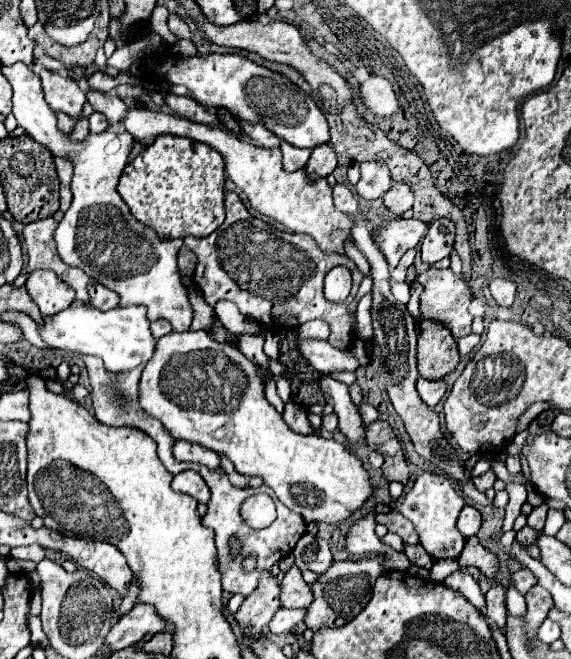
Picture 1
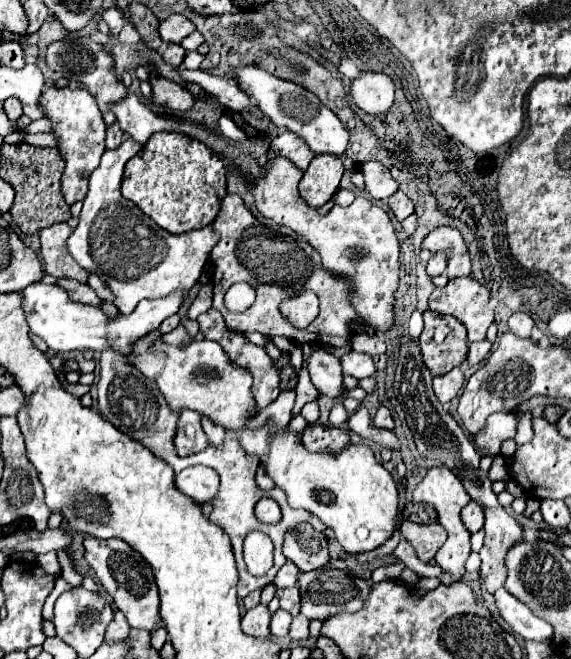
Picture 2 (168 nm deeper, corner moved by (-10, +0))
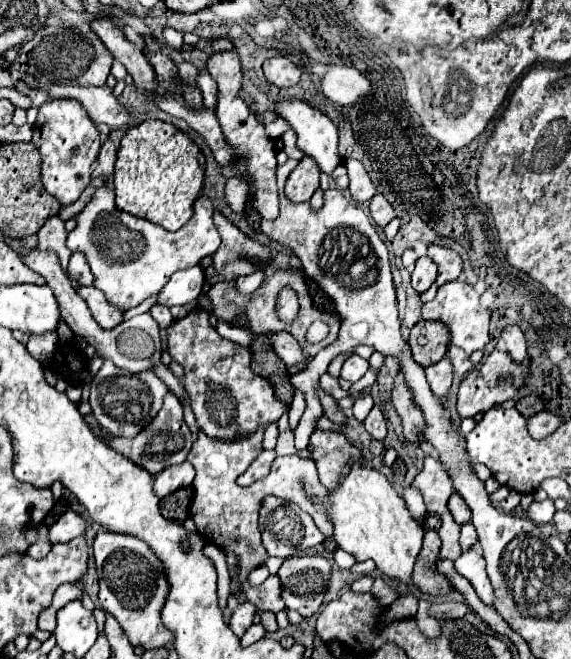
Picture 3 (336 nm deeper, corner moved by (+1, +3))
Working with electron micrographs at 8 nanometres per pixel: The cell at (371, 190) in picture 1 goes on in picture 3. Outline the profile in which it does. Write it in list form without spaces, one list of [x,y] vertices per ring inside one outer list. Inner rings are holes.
[[[346,159],[346,169],[348,169],[348,177],[350,177],[350,185],[348,185],[350,195],[358,203],[370,201],[376,193],[376,187],[374,187],[372,179],[368,177],[364,165],[358,159]]]

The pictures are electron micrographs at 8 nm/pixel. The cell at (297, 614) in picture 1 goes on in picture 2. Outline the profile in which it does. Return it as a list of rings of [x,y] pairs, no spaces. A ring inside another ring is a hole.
[[[277,610],[275,614],[273,614],[273,618],[271,618],[271,634],[273,636],[287,636],[287,632],[289,632],[289,624],[291,624],[291,614],[289,612],[285,612],[285,610]]]

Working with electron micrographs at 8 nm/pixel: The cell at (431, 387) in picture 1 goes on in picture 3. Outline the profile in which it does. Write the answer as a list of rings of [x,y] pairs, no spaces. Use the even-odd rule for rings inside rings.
[[[444,357],[442,361],[438,361],[436,365],[426,367],[426,379],[430,383],[432,393],[438,399],[448,393],[448,389],[452,385],[452,377],[454,377],[454,371],[452,371],[452,363],[450,363],[448,357]]]

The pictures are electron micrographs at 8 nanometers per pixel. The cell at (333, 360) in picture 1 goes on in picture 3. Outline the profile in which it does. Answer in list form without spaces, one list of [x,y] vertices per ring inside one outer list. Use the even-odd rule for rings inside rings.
[[[350,355],[346,361],[344,361],[344,365],[342,365],[342,373],[340,373],[340,377],[342,379],[348,379],[348,381],[358,381],[366,371],[368,371],[368,361],[366,359],[362,359],[362,357],[358,357],[358,355]]]

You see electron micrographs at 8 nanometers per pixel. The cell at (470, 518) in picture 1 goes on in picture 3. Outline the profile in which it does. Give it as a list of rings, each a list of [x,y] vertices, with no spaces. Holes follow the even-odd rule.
[[[452,493],[452,497],[448,499],[448,509],[450,509],[450,513],[458,525],[464,525],[470,521],[470,509],[458,493]]]

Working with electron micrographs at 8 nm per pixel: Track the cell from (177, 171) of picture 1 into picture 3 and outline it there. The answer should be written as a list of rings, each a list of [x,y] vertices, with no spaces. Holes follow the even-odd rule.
[[[158,119],[144,121],[124,135],[118,149],[118,161],[114,167],[116,207],[154,221],[168,231],[178,231],[194,213],[192,207],[202,193],[204,173],[204,155],[186,133]]]

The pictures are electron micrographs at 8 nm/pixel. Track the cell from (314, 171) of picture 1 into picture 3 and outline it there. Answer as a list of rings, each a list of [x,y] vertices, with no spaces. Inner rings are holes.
[[[304,155],[286,181],[286,197],[290,197],[294,203],[310,201],[314,191],[320,187],[320,173],[322,171],[316,161]]]

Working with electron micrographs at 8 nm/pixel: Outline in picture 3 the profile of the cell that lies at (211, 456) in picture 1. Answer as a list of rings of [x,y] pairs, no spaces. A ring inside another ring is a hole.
[[[168,393],[164,397],[164,407],[154,417],[152,425],[148,425],[148,429],[138,433],[134,439],[116,439],[112,435],[106,435],[106,441],[118,453],[124,453],[124,457],[128,457],[134,463],[142,465],[150,473],[160,473],[160,469],[164,469],[168,465],[176,465],[176,463],[186,461],[188,449],[192,447],[192,433],[190,433],[190,429],[188,429],[188,425],[184,421],[184,413],[182,413],[182,405],[180,405],[178,397],[174,393]]]

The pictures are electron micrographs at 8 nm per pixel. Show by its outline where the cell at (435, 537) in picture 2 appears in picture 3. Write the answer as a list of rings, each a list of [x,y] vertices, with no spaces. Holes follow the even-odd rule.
[[[428,529],[424,535],[424,545],[422,551],[416,559],[414,565],[414,573],[412,573],[412,581],[420,587],[422,593],[430,593],[430,595],[444,595],[452,589],[452,585],[448,583],[448,579],[444,575],[440,575],[434,567],[436,559],[438,559],[438,549],[440,549],[440,537],[436,531]]]

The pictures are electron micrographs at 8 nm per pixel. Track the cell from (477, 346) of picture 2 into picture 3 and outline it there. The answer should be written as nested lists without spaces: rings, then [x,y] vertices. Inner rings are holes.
[[[450,345],[450,349],[448,349],[448,357],[450,357],[452,365],[454,365],[454,373],[456,373],[456,375],[466,375],[466,373],[472,371],[472,367],[474,367],[474,365],[470,363],[468,355],[466,355],[462,349],[454,347],[454,345]]]

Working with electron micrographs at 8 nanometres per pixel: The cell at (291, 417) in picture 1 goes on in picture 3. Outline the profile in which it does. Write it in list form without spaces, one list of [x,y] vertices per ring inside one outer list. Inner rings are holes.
[[[314,431],[308,451],[312,453],[320,481],[326,489],[334,489],[340,477],[348,473],[348,461],[364,461],[362,453],[340,431]]]

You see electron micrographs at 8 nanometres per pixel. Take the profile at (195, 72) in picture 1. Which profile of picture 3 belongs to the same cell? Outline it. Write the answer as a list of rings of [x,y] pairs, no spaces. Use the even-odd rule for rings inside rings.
[[[280,99],[274,111],[296,131],[298,149],[312,157],[324,173],[338,167],[338,129],[324,113],[300,99]]]

